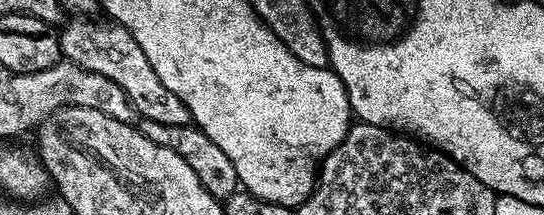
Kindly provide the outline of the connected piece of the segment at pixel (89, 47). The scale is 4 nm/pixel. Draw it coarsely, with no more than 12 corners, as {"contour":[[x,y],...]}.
{"contour":[[80,17],[60,54],[117,83],[142,120],[192,124],[132,33]]}

